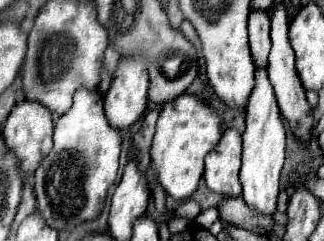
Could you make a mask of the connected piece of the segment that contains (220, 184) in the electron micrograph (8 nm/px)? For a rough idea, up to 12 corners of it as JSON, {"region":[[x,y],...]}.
{"region":[[224,130],[204,160],[206,186],[222,196],[242,194],[238,180],[242,136]]}

